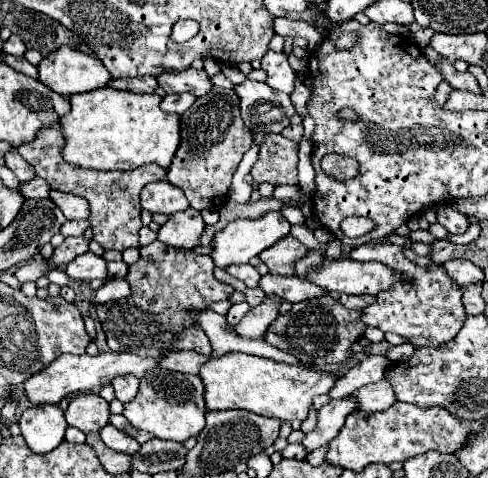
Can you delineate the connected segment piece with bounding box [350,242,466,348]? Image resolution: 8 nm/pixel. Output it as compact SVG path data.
M392 242L362 244L350 252L350 258L360 262L382 262L394 270L406 272L412 278L410 284L394 284L390 290L380 292L376 296L376 302L370 304L368 308L364 308L362 322L366 326L378 328L382 332L396 332L396 334L408 338L408 342L416 348L438 346L442 342L452 340L460 332L460 328L466 320L466 314L464 314L464 308L460 302L462 292L460 292L458 284L454 284L454 280L448 278L448 274L444 272L442 266L420 268L420 266L412 264L404 256L402 248Z

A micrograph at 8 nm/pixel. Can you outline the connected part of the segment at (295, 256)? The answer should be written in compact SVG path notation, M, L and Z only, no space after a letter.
M286 236L286 240L278 240L274 248L268 248L266 252L260 252L258 258L268 266L272 274L280 276L294 276L296 274L296 262L306 256L306 246L298 242L294 236Z

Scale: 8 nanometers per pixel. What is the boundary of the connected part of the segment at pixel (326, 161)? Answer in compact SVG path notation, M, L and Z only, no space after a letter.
M326 154L322 158L322 170L334 178L348 180L358 174L358 162L342 154Z

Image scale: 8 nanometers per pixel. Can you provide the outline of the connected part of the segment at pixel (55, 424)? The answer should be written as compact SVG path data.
M38 404L24 410L18 424L28 448L36 454L52 452L64 440L68 428L64 412L54 404Z

